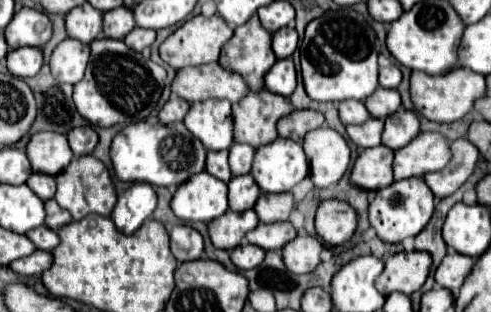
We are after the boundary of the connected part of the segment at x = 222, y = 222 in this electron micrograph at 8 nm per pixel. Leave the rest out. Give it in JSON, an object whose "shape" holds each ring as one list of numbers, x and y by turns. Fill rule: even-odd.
{"shape":[[227,210,223,216,219,216,207,224,207,232,209,232,209,238,215,248,233,250,235,246,239,246,245,240,245,234,251,228,255,228,257,222,259,222,259,218,255,216,253,210,247,210,241,214]]}

